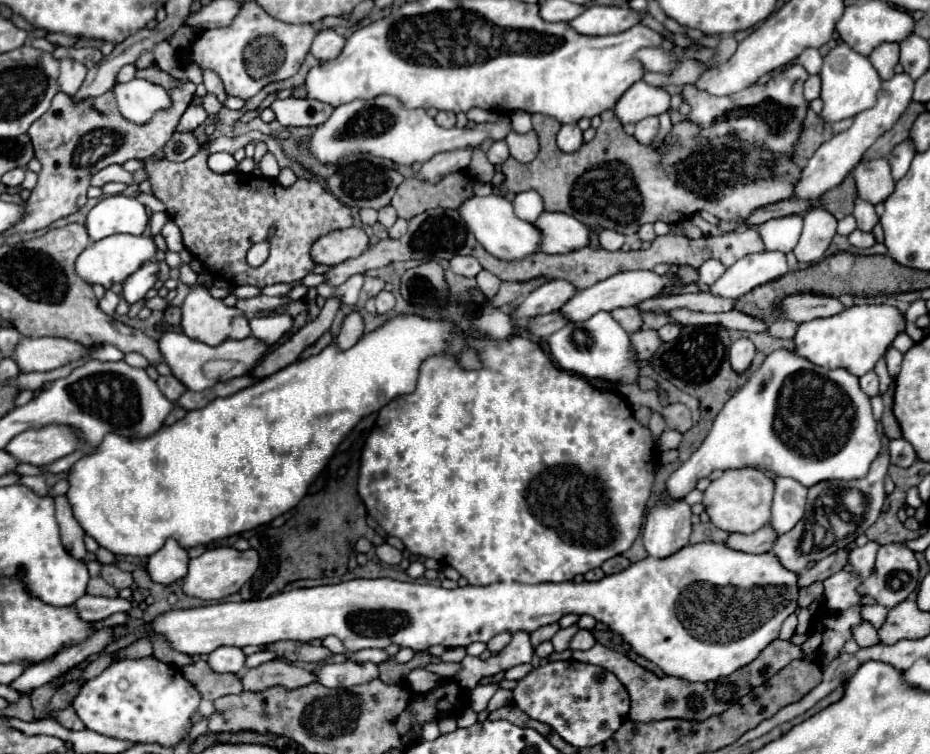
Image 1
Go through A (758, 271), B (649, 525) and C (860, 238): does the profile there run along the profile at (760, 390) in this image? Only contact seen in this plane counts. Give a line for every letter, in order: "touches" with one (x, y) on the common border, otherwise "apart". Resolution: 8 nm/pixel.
A: apart
B: touches (672, 498)
C: apart

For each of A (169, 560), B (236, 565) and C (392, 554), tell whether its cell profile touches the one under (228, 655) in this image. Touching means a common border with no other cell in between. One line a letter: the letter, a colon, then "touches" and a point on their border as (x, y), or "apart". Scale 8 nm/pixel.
A: apart
B: apart
C: apart

